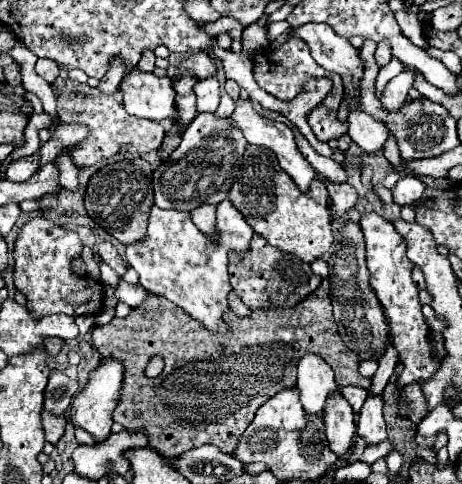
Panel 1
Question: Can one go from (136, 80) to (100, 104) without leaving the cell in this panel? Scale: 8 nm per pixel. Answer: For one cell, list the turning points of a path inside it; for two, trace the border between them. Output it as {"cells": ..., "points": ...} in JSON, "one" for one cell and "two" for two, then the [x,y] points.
{"cells":"two","points":[[119,88],[123,92],[123,105],[129,115],[159,122]]}

